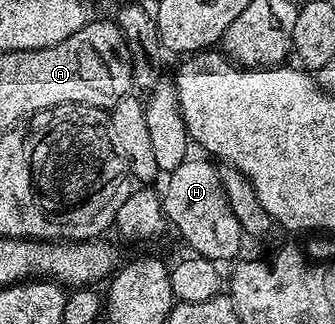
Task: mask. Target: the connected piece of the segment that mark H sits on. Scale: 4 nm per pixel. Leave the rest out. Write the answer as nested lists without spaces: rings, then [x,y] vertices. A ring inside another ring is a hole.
[[[185,159],[166,177],[167,185],[161,188],[166,223],[179,231],[180,238],[191,247],[188,249],[194,255],[216,262],[234,261],[240,255],[245,233],[237,222],[237,214],[229,207],[229,198],[225,198],[219,168],[210,159],[202,159]]]

